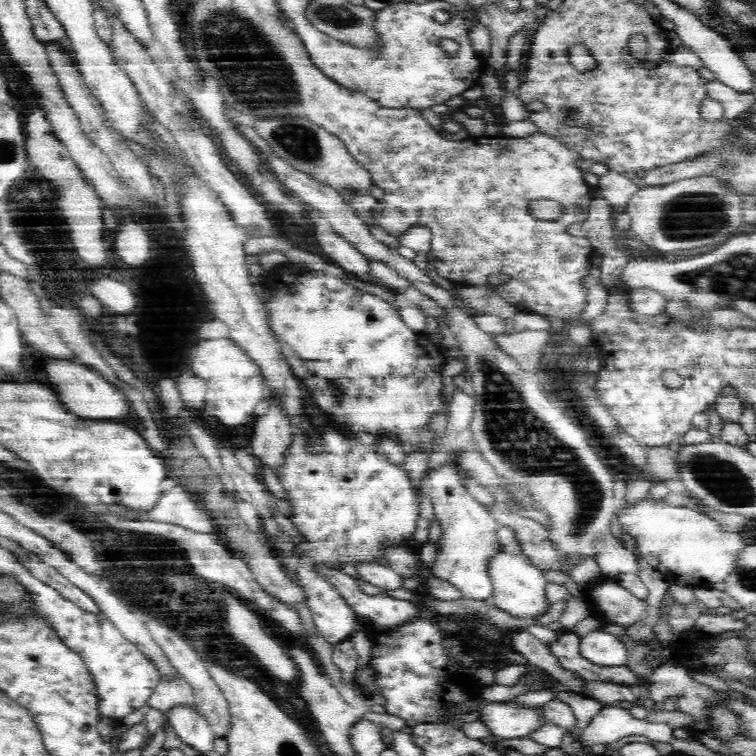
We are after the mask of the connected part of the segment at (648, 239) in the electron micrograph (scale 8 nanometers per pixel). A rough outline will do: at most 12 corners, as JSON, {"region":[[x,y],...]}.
{"region":[[704,175],[642,185],[624,209],[658,252],[724,242],[742,198]]}

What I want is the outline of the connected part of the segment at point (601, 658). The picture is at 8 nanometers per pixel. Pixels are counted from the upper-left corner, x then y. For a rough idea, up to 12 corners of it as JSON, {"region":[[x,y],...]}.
{"region":[[606,630],[581,637],[581,653],[594,663],[626,665],[626,644]]}

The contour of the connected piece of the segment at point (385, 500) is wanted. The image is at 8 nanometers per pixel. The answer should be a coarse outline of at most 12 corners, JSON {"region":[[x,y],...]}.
{"region":[[317,418],[281,485],[307,556],[377,562],[411,539],[406,472]]}

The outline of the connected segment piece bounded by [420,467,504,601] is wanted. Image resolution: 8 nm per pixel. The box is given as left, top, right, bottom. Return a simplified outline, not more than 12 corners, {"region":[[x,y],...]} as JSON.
{"region":[[458,467],[421,480],[442,533],[431,572],[494,596],[501,524]]}

